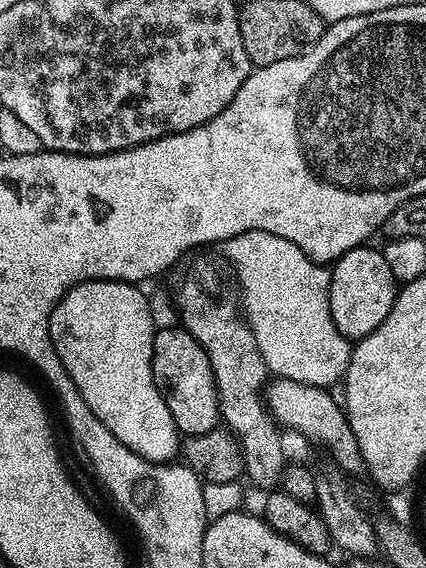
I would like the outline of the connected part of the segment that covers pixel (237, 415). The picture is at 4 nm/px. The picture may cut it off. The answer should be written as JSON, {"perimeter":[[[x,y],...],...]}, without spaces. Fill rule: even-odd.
{"perimeter":[[[202,253],[199,259],[189,260],[190,268],[187,269],[187,279],[178,287],[178,292],[172,295],[172,302],[180,316],[181,326],[186,328],[196,341],[208,353],[208,361],[212,365],[212,373],[218,390],[218,402],[220,404],[220,419],[229,430],[238,436],[239,440],[254,439],[244,447],[244,475],[251,479],[258,487],[263,487],[267,493],[273,492],[282,482],[282,475],[286,471],[288,456],[282,452],[282,443],[277,439],[279,424],[274,422],[270,408],[267,407],[264,398],[264,388],[268,383],[266,362],[256,345],[256,337],[250,324],[246,322],[243,312],[240,310],[240,288],[236,282],[234,268],[225,261],[213,259],[212,256]]]}

